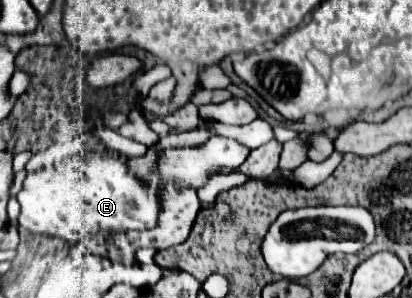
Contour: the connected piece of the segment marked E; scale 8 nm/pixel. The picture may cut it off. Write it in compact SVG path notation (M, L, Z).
M114 150L84 152L68 156L56 166L40 168L24 178L16 198L22 206L20 226L68 242L80 242L86 234L94 232L152 230L158 226L158 214L162 210L160 190L134 176L124 156Z

